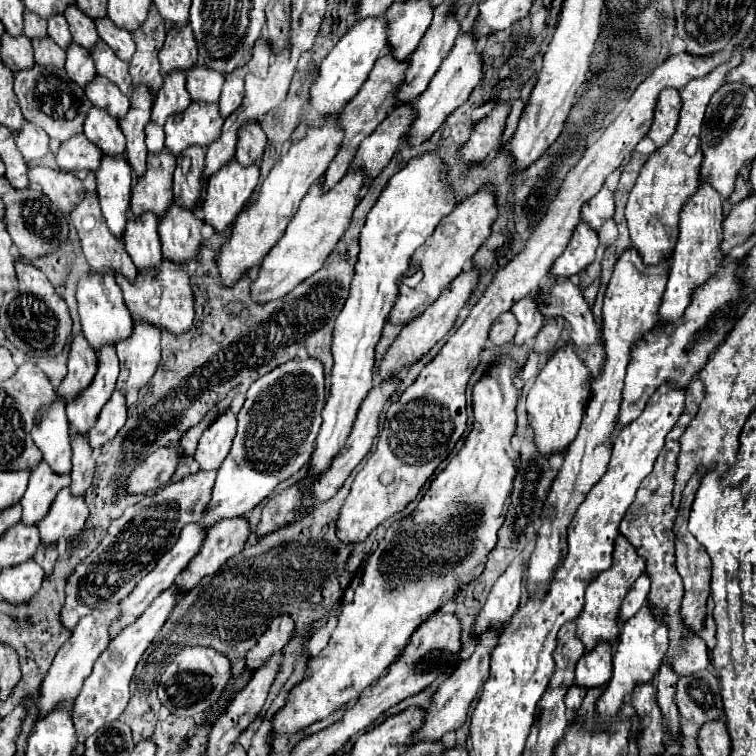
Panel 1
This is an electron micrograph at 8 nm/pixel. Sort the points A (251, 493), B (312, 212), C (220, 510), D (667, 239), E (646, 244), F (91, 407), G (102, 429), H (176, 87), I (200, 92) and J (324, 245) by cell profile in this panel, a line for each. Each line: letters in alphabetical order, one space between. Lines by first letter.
A C
B J
D E
F
G
H
I

